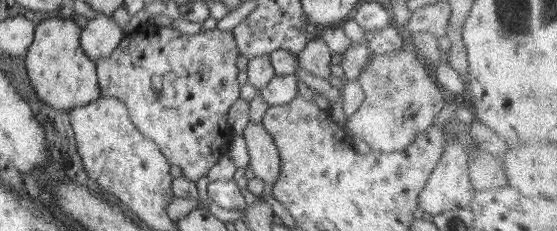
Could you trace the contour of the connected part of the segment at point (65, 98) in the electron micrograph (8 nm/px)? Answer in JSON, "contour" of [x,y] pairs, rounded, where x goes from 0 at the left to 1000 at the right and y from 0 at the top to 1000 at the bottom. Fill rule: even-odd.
{"contour":[[[95,74],[74,91],[61,113],[61,169],[48,212],[50,333],[66,416],[92,468],[99,476],[129,481],[142,459],[156,459],[162,442],[174,433],[181,416],[176,359],[172,264],[165,264],[145,208],[144,195],[145,121],[127,82],[113,74]]]}

